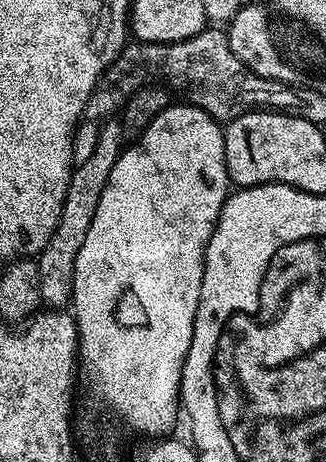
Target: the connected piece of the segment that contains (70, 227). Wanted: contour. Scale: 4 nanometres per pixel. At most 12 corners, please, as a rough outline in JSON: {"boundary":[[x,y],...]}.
{"boundary":[[98,127],[95,150],[72,169],[59,222],[36,257],[46,305],[73,295],[83,246],[127,133]]}

